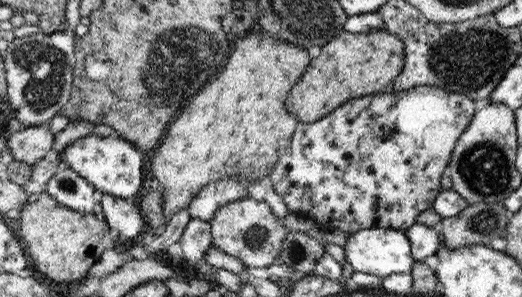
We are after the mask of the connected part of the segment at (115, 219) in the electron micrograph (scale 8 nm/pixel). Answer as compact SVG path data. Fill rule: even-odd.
M104 193L102 209L110 228L118 230L120 236L138 241L144 234L142 231L146 228L144 216L140 216L140 210L134 204L128 204L126 199Z

